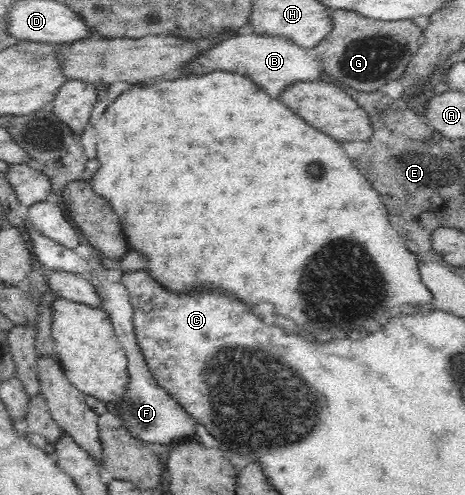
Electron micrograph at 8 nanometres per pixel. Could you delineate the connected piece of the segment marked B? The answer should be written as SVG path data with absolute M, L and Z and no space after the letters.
M242 31L218 41L212 47L204 49L202 53L196 53L196 57L190 63L182 65L176 73L172 73L168 77L201 76L217 71L238 73L250 78L270 97L278 98L278 95L294 81L320 79L323 69L313 51L304 49L282 36L256 35Z

